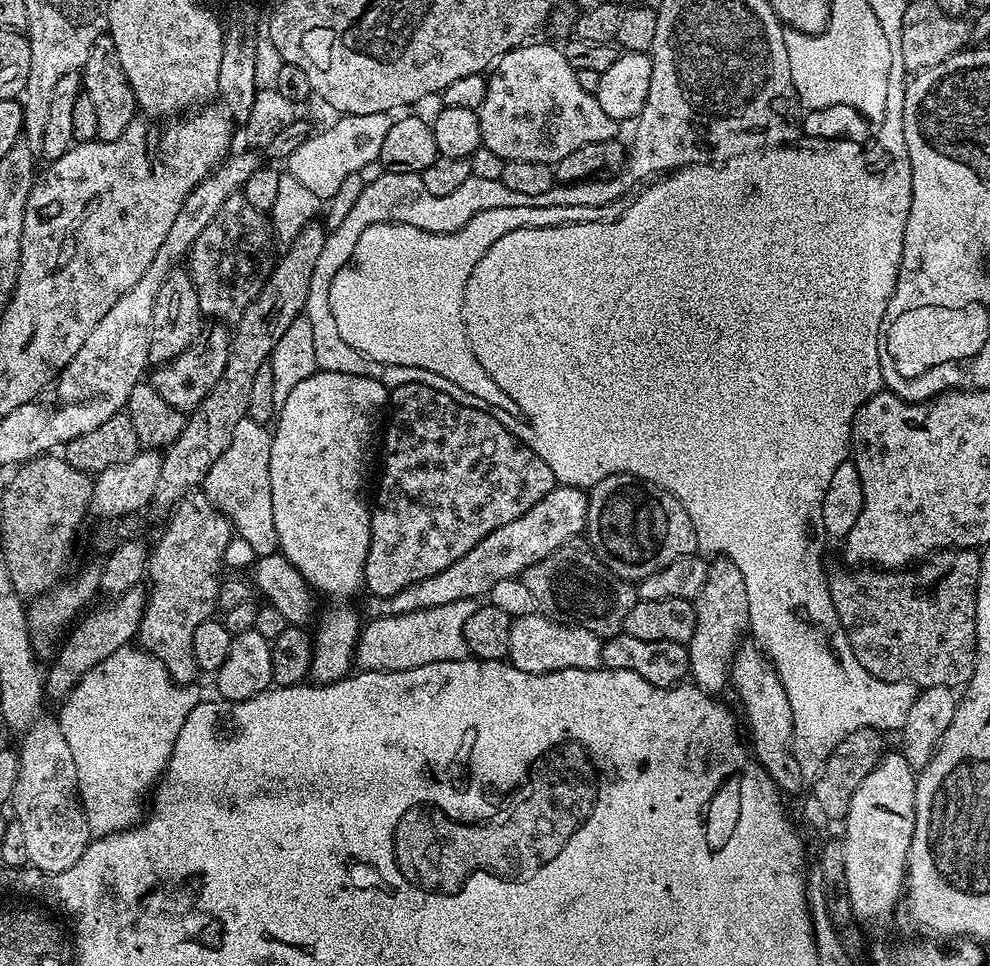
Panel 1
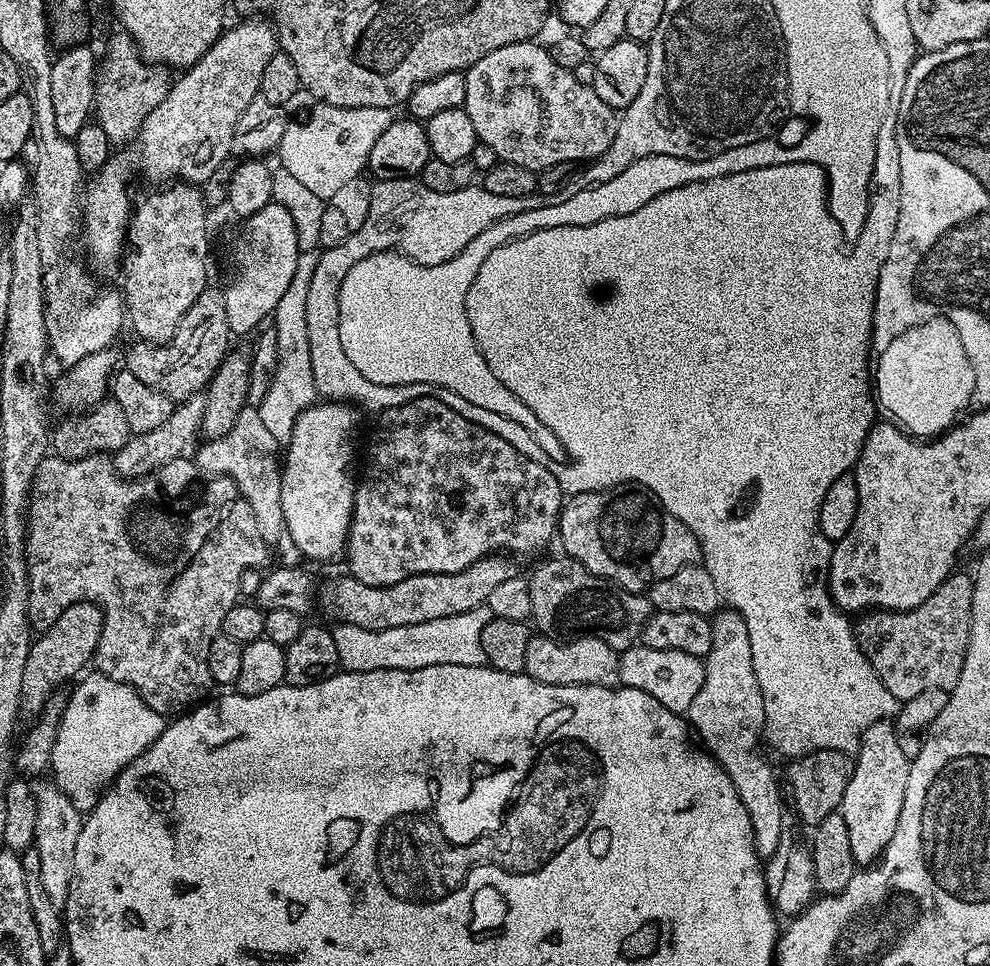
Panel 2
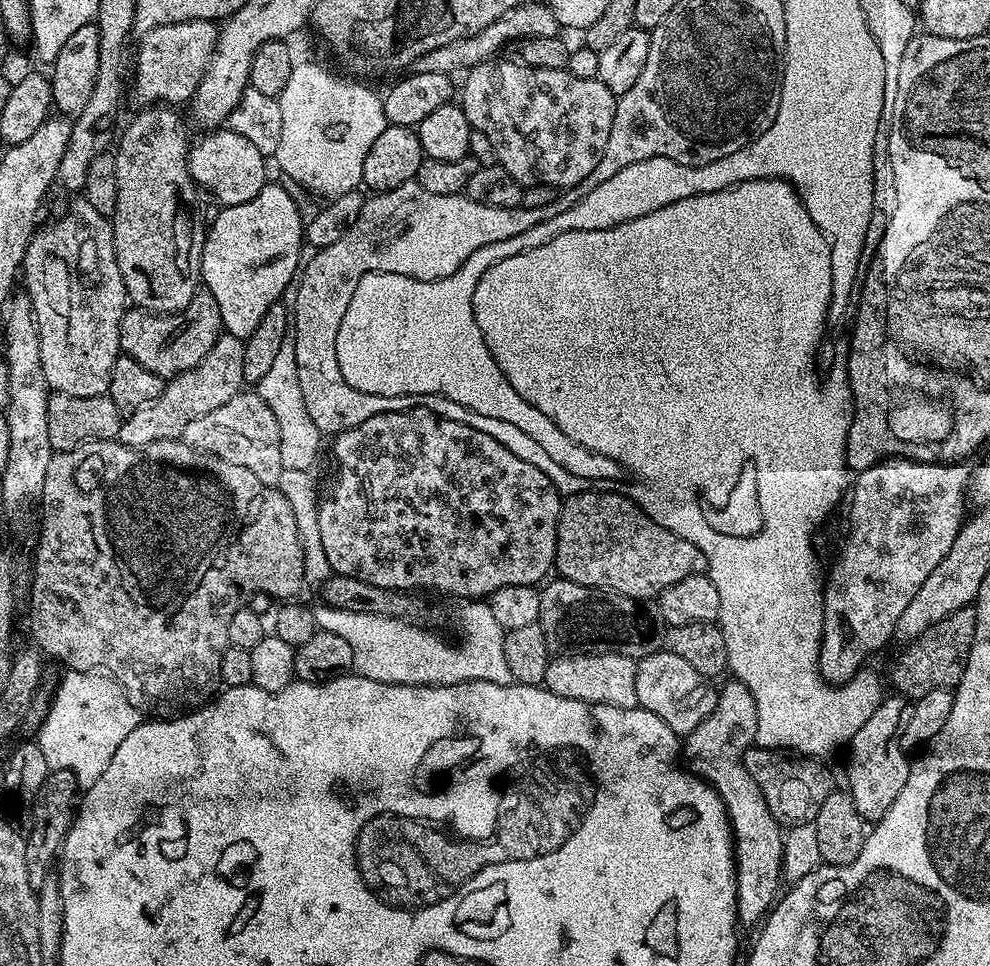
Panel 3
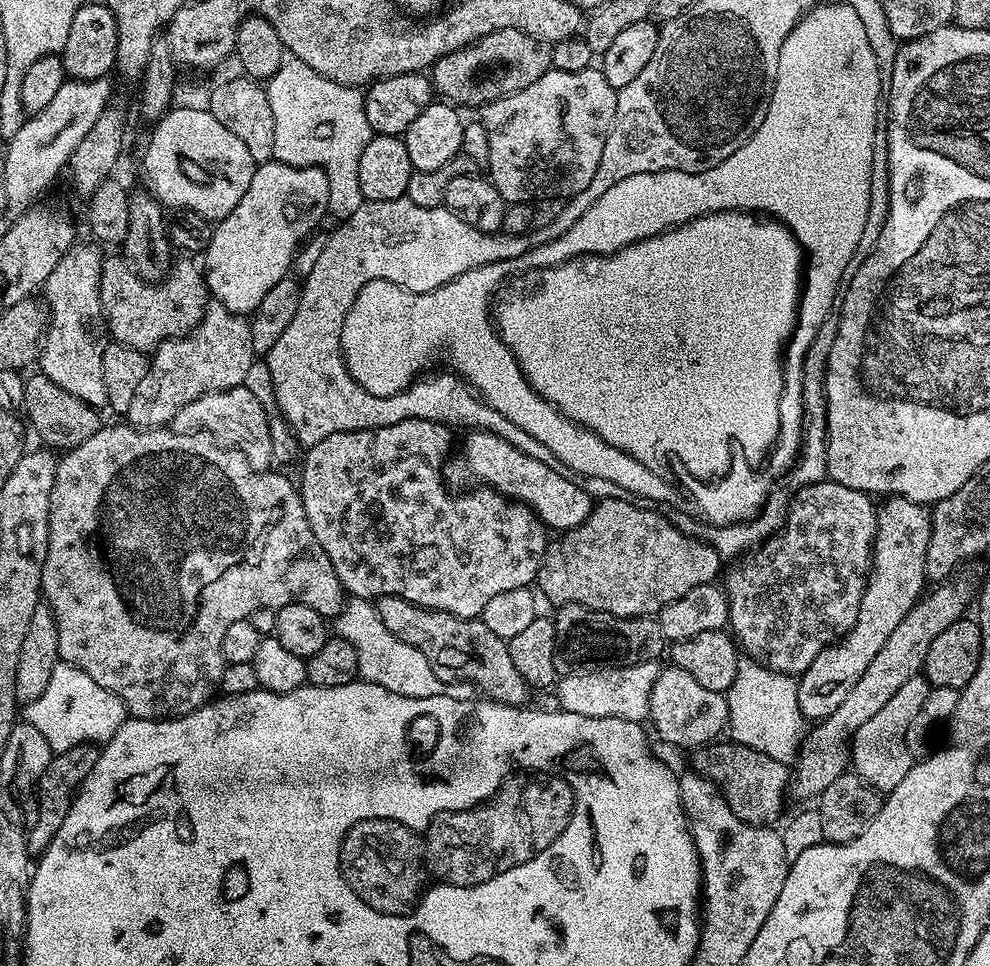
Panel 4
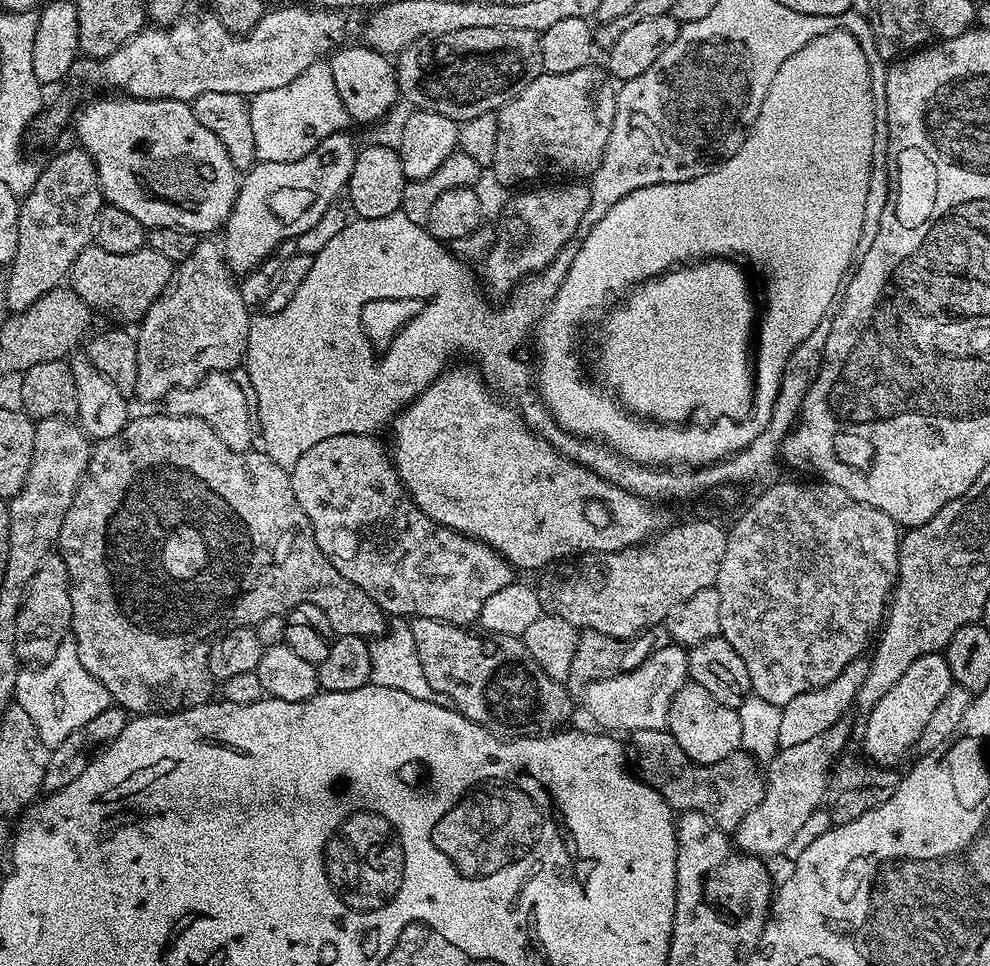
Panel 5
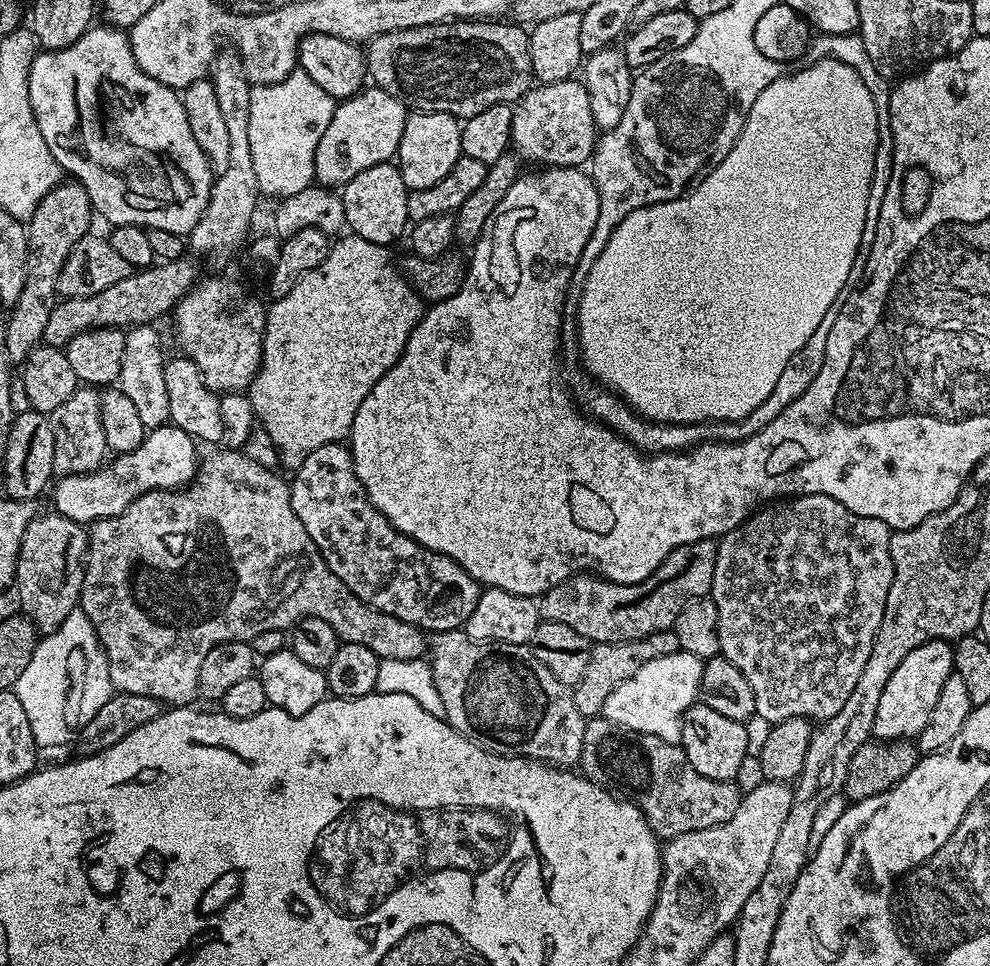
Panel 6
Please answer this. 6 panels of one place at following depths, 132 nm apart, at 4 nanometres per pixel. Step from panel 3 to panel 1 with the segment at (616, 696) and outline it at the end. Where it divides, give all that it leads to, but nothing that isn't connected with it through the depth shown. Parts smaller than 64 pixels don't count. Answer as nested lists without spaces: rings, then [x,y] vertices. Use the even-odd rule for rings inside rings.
[[[543,614],[535,616],[517,616],[510,626],[510,650],[507,659],[518,670],[530,674],[557,672],[573,668],[574,670],[594,670],[602,665],[602,640],[590,630],[561,624],[558,620],[550,620]]]

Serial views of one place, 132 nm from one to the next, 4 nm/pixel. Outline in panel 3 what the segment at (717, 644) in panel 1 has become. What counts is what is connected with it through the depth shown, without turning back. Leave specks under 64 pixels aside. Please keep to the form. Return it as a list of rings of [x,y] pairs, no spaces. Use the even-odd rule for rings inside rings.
[[[728,678],[724,682],[724,685],[719,685],[714,710],[694,731],[683,737],[682,756],[687,767],[695,772],[700,779],[706,781],[722,798],[724,809],[728,815],[728,823],[732,825],[736,857],[736,919],[741,925],[756,923],[759,925],[775,905],[778,893],[782,888],[785,833],[782,831],[781,821],[776,820],[774,814],[770,814],[770,806],[766,806],[766,798],[762,798],[762,794],[758,790],[758,782],[754,782],[754,778],[750,778],[750,770],[746,770],[744,765],[744,756],[748,749],[753,747],[758,726],[758,712],[754,698],[750,694],[750,690],[746,690],[746,686],[741,680]]]

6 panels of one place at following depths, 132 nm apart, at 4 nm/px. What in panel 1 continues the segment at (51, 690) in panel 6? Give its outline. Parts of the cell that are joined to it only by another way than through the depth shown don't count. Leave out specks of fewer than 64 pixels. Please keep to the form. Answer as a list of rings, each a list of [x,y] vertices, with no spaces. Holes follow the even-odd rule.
[[[129,646],[127,648],[120,648],[114,654],[110,654],[110,658],[98,662],[98,666],[90,669],[74,685],[71,692],[64,697],[59,705],[59,708],[61,707],[60,712],[58,711],[60,729],[66,738],[66,746],[70,746],[70,754],[74,757],[76,790],[80,794],[80,804],[83,806],[84,813],[88,819],[88,831],[93,837],[108,836],[112,832],[121,832],[127,828],[134,828],[144,819],[146,815],[146,801],[149,799],[150,793],[155,789],[160,777],[164,775],[164,767],[167,766],[168,760],[172,757],[174,742],[178,738],[178,730],[182,730],[182,722],[186,722],[190,710],[194,710],[194,706],[198,703],[198,695],[196,696],[194,689],[195,687],[176,683],[172,679],[172,675],[166,670],[164,663],[158,657],[150,655],[149,652],[144,651],[139,646]]]

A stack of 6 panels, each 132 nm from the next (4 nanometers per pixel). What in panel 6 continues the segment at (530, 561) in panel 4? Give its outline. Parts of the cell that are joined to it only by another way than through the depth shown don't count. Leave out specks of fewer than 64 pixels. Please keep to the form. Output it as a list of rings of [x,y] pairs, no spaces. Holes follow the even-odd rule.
[[[343,443],[318,446],[318,450],[308,453],[306,462],[295,469],[293,476],[296,477],[291,477],[290,487],[294,514],[302,518],[302,526],[306,526],[306,534],[310,534],[314,546],[318,546],[326,566],[330,566],[330,570],[338,574],[342,582],[346,582],[348,589],[363,604],[396,616],[402,622],[415,624],[428,634],[463,629],[470,614],[474,614],[474,606],[478,606],[482,585],[470,578],[470,574],[466,574],[466,570],[462,570],[458,562],[454,562],[446,554],[423,548],[418,542],[399,532],[377,508],[372,507],[352,465],[352,453]]]

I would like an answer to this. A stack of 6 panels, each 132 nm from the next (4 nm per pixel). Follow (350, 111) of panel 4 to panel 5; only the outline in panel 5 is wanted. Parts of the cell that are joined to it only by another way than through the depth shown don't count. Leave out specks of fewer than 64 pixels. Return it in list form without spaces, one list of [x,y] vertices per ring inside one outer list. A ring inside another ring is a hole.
[[[328,62],[306,66],[298,78],[286,82],[286,86],[278,86],[278,90],[259,92],[251,97],[248,109],[257,161],[294,162],[313,152],[318,142],[330,138],[330,134],[345,131],[350,124],[342,98],[338,98],[332,66]]]

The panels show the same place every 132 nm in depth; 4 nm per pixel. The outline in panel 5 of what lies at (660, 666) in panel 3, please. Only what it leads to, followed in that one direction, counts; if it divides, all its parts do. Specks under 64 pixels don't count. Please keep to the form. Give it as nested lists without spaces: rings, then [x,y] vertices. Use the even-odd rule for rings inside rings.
[[[685,682],[678,694],[674,694],[666,730],[696,764],[722,762],[722,758],[730,758],[730,754],[741,751],[742,722],[739,711],[730,706],[722,706],[718,698],[691,682]]]

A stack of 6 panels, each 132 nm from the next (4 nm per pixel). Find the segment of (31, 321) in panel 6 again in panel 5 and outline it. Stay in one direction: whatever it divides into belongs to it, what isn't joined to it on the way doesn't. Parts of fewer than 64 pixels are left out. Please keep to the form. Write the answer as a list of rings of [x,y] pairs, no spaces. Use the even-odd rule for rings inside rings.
[[[73,146],[65,152],[60,152],[47,165],[41,167],[40,177],[34,182],[34,186],[28,195],[20,201],[18,220],[18,248],[10,263],[12,272],[6,277],[7,306],[11,313],[28,309],[43,294],[59,287],[63,280],[71,273],[74,261],[78,254],[93,243],[95,223],[101,208],[106,204],[104,192],[100,189],[98,170],[90,158],[86,149]]]

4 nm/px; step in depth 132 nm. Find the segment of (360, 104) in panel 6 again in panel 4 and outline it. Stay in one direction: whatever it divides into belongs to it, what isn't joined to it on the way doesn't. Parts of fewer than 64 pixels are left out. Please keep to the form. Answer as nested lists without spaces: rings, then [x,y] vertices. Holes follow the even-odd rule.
[[[275,158],[267,164],[257,164],[254,178],[250,178],[250,186],[242,194],[242,202],[213,227],[209,246],[202,253],[202,271],[211,299],[242,317],[255,312],[266,293],[289,275],[288,267],[296,256],[296,247],[323,222],[324,215],[329,215],[329,198],[330,182],[322,168],[295,168]]]

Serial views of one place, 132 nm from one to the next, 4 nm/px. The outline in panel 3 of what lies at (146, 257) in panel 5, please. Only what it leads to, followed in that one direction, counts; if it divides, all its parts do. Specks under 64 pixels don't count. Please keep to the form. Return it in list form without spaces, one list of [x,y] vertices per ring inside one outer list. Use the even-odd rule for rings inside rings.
[[[200,290],[190,306],[175,314],[153,314],[129,307],[120,323],[120,350],[123,355],[134,358],[134,362],[146,366],[146,370],[171,378],[198,366],[210,354],[214,342],[218,342],[223,327],[218,302],[214,302],[207,290]]]

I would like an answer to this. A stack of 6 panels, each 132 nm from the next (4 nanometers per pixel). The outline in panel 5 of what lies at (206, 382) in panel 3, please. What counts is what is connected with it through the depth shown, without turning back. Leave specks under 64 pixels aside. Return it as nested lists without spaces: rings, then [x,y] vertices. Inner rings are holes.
[[[200,238],[194,252],[178,264],[174,272],[174,283],[163,296],[157,296],[148,308],[144,319],[139,321],[134,335],[138,346],[138,378],[135,399],[163,401],[170,390],[189,388],[208,376],[211,372],[231,373],[244,363],[244,351],[248,341],[250,311],[244,305],[240,292],[236,289],[234,274],[224,262],[224,250],[212,238]]]

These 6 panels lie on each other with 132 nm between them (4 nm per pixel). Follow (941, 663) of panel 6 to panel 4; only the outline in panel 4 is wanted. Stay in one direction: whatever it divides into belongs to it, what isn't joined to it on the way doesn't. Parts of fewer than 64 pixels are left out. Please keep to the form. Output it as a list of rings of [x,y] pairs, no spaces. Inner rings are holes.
[[[923,675],[908,679],[890,697],[890,702],[886,702],[886,706],[882,706],[882,710],[878,710],[878,714],[874,714],[874,718],[870,718],[870,722],[866,722],[852,736],[851,767],[857,776],[881,794],[892,792],[894,786],[898,786],[898,782],[902,782],[902,778],[910,774],[914,757],[904,739],[910,722],[918,718],[918,710],[922,710],[926,702],[929,687]]]

